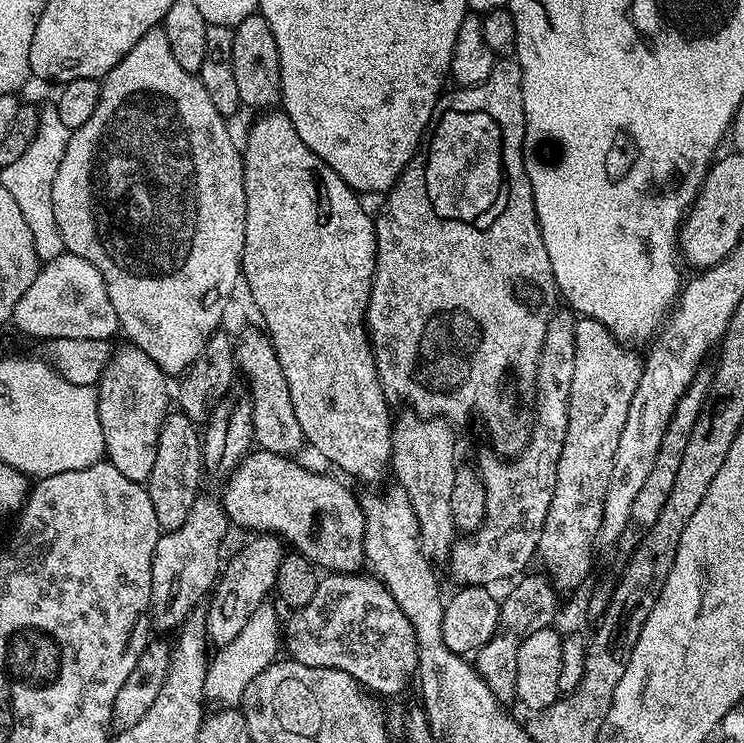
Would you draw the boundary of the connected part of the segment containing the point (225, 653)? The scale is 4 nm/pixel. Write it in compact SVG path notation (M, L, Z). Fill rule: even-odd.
M260 604L258 610L250 614L246 626L242 626L238 638L234 638L234 642L220 648L211 657L204 683L204 699L209 705L235 709L244 699L246 686L250 686L250 682L254 682L254 678L258 678L258 674L262 674L262 670L266 670L266 666L270 666L277 659L276 648L278 652L282 644L282 628L279 623L276 625L277 605L273 604Z

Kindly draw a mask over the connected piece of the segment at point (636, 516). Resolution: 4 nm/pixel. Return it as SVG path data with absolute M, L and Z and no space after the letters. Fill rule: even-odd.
M705 366L696 371L696 377L690 382L686 394L678 402L674 414L670 418L670 426L666 426L666 434L662 434L662 446L658 446L658 458L654 458L654 467L646 477L646 483L634 498L632 510L633 525L647 526L658 522L658 514L662 514L662 506L666 506L666 498L670 498L670 490L674 487L674 478L678 475L678 466L682 466L682 454L686 450L686 438L690 430L694 430L694 422L698 422L698 414L702 406L708 403L708 391L712 388L711 367Z

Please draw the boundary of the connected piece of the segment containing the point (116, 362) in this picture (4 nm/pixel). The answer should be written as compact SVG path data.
M135 346L127 347L117 347L113 351L112 356L108 359L106 370L100 376L100 383L95 385L98 398L98 418L102 422L102 438L107 463L112 464L114 470L126 474L126 478L147 482L154 470L154 458L158 458L160 427L170 411L170 405L168 405L169 381L164 371L143 350Z

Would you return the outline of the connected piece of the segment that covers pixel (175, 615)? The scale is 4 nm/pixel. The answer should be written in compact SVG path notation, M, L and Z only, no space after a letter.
M207 494L197 496L194 506L190 506L190 514L186 514L186 522L182 526L165 531L161 535L158 546L154 546L154 558L150 578L152 579L152 607L150 609L150 624L157 633L168 634L171 630L179 629L180 625L188 619L191 612L197 611L200 599L207 597L215 589L216 581L222 571L222 556L220 560L220 547L224 544L224 535L230 529L230 521L224 512L223 503Z

